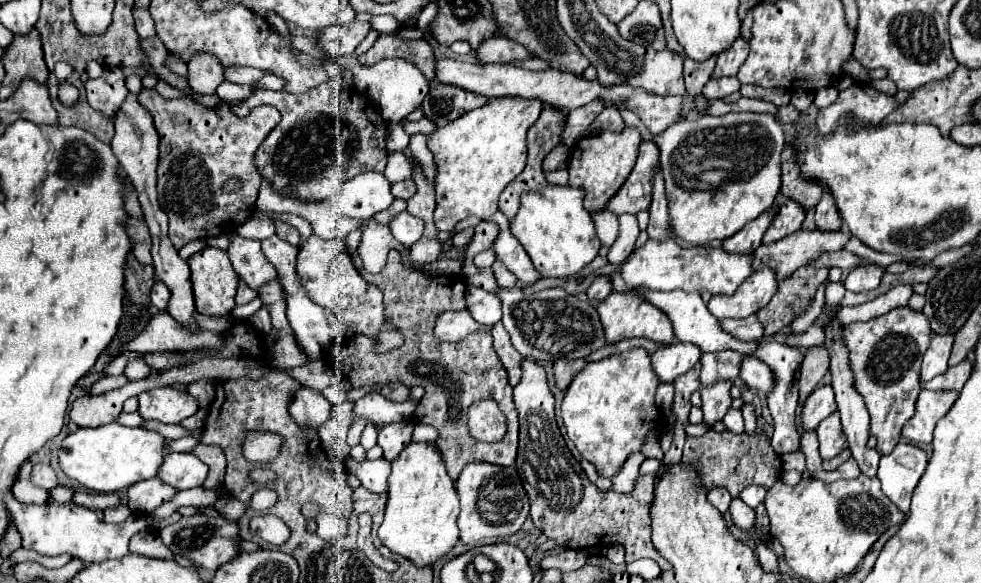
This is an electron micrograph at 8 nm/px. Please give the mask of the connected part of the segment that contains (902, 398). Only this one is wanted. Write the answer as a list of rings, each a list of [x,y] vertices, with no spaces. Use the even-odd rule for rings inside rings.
[[[908,307],[892,309],[890,313],[868,323],[852,323],[844,327],[844,345],[852,365],[856,391],[864,397],[870,413],[870,431],[878,439],[876,451],[890,453],[900,441],[904,423],[914,415],[914,405],[920,393],[920,361],[930,343],[930,325],[922,311]]]

